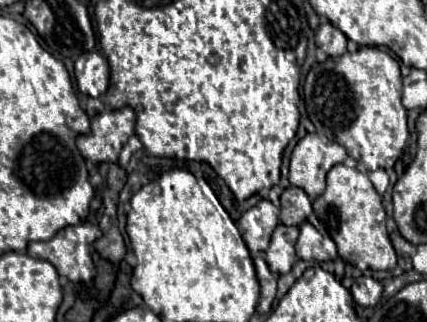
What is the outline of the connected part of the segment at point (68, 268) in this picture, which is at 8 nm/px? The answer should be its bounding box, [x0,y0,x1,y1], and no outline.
[27,221,100,282]

